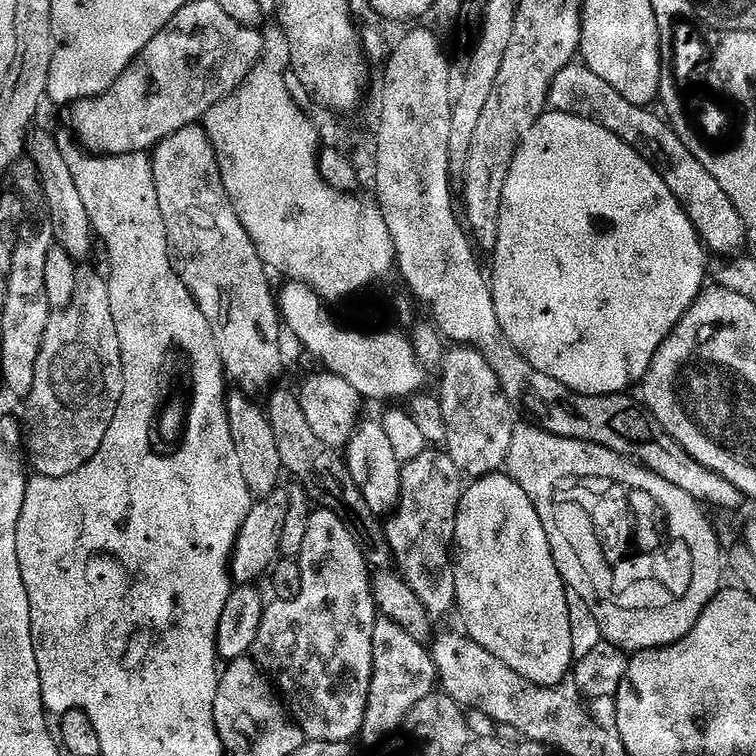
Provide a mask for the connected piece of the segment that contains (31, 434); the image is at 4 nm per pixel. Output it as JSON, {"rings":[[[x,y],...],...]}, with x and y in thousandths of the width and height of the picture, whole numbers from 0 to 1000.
{"rings":[[[107,364],[102,369],[98,394],[93,399],[93,405],[70,411],[69,419],[61,426],[61,442],[56,442],[56,463],[50,463],[50,484],[45,484],[45,516],[40,516],[40,521],[34,526],[33,534],[37,536],[32,540],[32,550],[29,549],[32,597],[36,602],[38,615],[52,628],[65,630],[66,632],[82,632],[87,627],[103,622],[114,610],[124,606],[124,601],[130,601],[130,595],[135,590],[135,579],[140,579],[140,569],[146,569],[146,558],[151,558],[151,548],[156,542],[160,495],[161,458],[156,452],[156,437],[151,433],[151,414],[146,410],[146,384],[143,382],[142,369],[136,364]]]}

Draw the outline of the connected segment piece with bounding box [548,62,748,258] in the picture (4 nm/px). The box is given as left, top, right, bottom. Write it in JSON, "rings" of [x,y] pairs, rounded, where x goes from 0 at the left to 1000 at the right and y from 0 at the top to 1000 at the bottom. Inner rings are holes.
{"rings":[[[771,82],[749,86],[735,99],[730,116],[725,120],[725,143],[731,148],[747,148],[755,153],[769,153],[823,183],[839,200],[862,216],[864,222],[886,246],[892,262],[907,278],[918,304],[926,312],[926,321],[947,341],[974,341],[980,337],[979,327],[985,327],[989,306],[960,251],[950,246],[950,235],[918,209],[915,200],[897,183],[897,177],[872,147],[851,138],[828,135],[807,108],[791,103],[786,93],[776,90]]]}

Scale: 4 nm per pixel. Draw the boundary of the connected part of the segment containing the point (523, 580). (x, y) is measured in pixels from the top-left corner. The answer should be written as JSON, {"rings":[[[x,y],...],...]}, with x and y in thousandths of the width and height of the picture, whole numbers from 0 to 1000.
{"rings":[[[671,627],[636,630],[626,634],[615,644],[608,660],[608,668],[606,669],[603,694],[601,696],[601,739],[598,742],[598,753],[601,754],[603,804],[606,806],[606,811],[608,810],[610,817],[614,819],[612,835],[627,849],[632,849],[632,854],[648,860],[648,865],[653,865],[653,870],[669,876],[669,881],[675,881],[675,886],[690,892],[690,897],[696,897],[718,910],[737,909],[742,903],[739,899],[746,893],[750,896],[758,888],[759,872],[755,860],[754,810],[750,807],[751,778],[745,765],[741,763],[741,755],[733,743],[733,733],[728,728],[725,708],[717,696],[717,685],[712,685],[712,675],[706,675],[706,664],[701,664],[696,648],[690,648],[687,638],[677,634],[676,630]]]}

